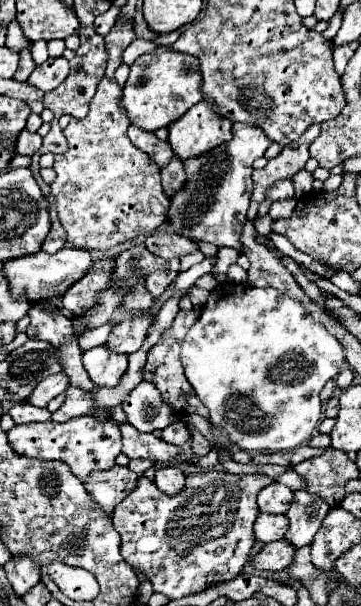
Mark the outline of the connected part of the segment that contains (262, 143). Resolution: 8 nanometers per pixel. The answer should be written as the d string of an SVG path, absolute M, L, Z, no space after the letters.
M234 123L230 143L218 147L214 153L200 155L198 159L188 159L184 163L188 175L186 185L172 197L168 211L168 221L174 231L184 237L208 243L230 243L232 249L242 253L240 235L246 223L246 211L252 195L252 163L264 155L270 143L272 141L260 127Z

